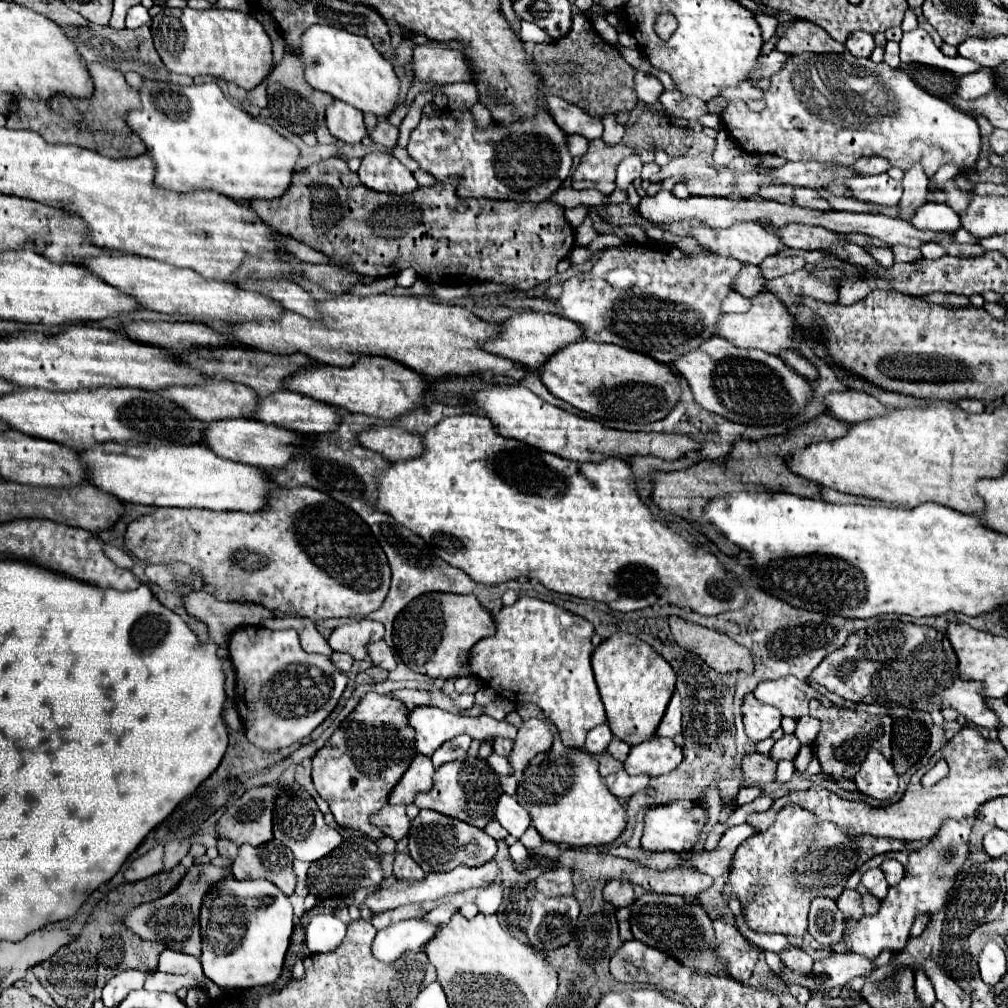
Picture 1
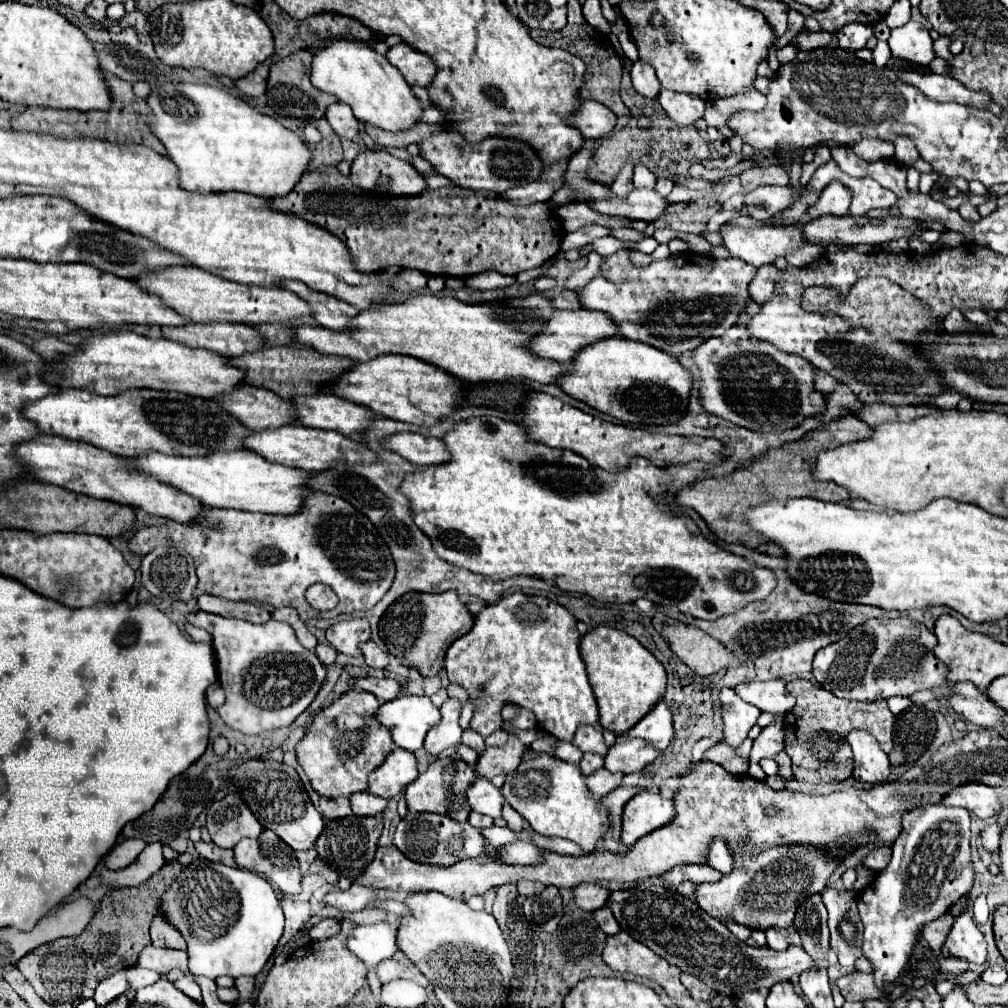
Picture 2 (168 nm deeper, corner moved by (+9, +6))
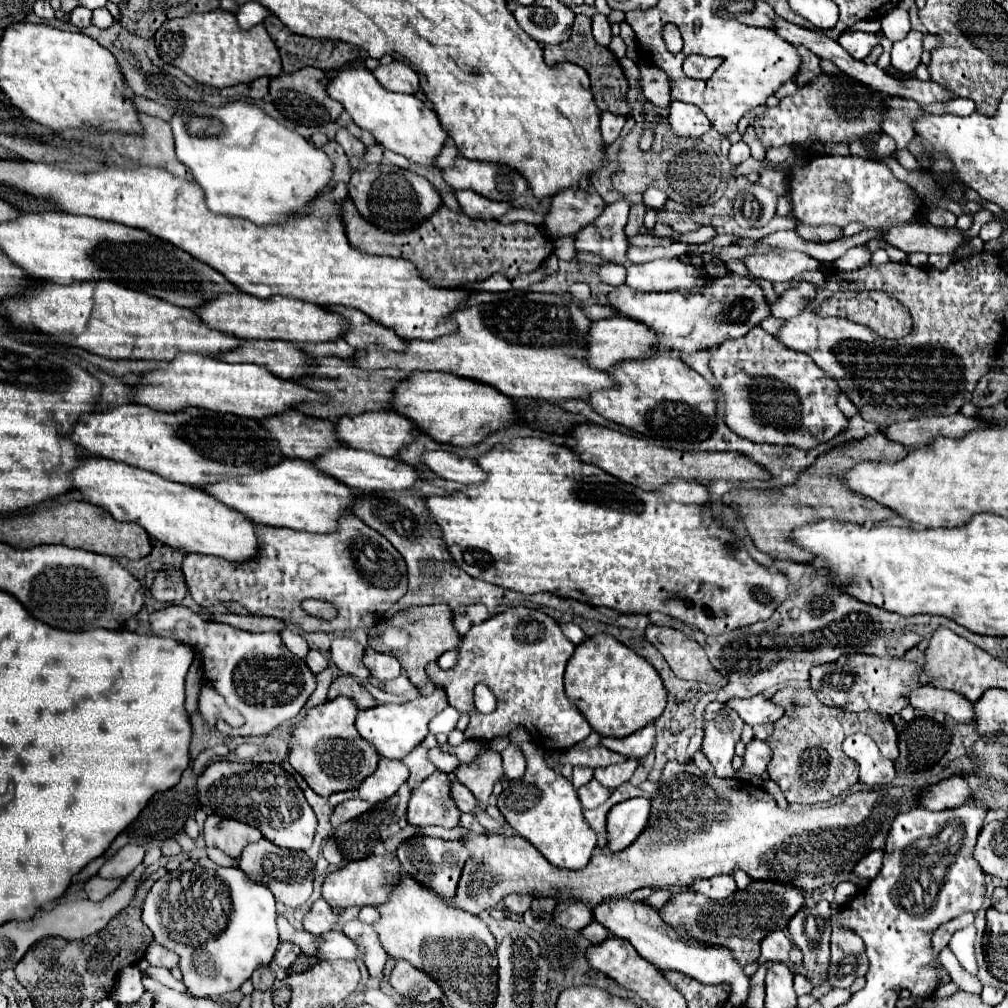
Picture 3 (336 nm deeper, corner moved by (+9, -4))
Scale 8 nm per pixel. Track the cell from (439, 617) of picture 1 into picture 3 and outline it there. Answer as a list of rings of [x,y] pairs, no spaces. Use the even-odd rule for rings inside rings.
[[[449,605],[409,607],[405,611],[395,613],[391,619],[377,623],[369,631],[369,647],[373,647],[377,653],[389,653],[397,661],[401,661],[401,667],[405,669],[409,681],[419,689],[419,693],[423,697],[427,697],[435,691],[435,685],[429,681],[429,677],[425,673],[425,665],[439,659],[445,651],[457,649],[459,641],[461,639],[453,627]]]

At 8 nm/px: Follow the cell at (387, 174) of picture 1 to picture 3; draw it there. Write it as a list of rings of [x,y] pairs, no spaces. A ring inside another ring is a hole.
[[[385,163],[365,165],[353,171],[349,181],[349,197],[365,221],[391,233],[421,225],[427,221],[427,217],[431,217],[431,213],[435,213],[435,209],[439,209],[439,205],[443,205],[439,191],[425,177]]]

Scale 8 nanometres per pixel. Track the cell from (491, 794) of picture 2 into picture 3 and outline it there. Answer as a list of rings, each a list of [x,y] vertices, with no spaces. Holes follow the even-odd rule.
[[[453,781],[453,785],[451,785],[451,797],[453,797],[453,801],[457,803],[457,807],[459,807],[463,813],[471,813],[471,811],[475,809],[475,805],[479,803],[479,801],[473,797],[473,793],[471,793],[465,785],[461,785],[459,781]]]

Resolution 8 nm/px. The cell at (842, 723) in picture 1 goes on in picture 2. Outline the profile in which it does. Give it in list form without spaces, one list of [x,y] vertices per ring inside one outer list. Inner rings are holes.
[[[797,679],[789,683],[791,695],[797,699],[791,715],[785,719],[785,751],[793,761],[793,777],[809,783],[845,781],[853,771],[853,753],[847,743],[847,733],[853,729],[869,731],[885,753],[893,747],[893,713],[885,701],[847,701],[813,685],[811,681]]]

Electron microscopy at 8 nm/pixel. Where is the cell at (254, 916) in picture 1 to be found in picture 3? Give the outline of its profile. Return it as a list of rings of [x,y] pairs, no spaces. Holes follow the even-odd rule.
[[[185,859],[179,869],[157,879],[143,903],[143,923],[151,929],[153,941],[179,955],[179,969],[189,997],[219,997],[231,993],[251,977],[251,973],[273,959],[279,943],[275,925],[275,899],[269,887],[255,883],[239,867],[219,867],[211,859]]]

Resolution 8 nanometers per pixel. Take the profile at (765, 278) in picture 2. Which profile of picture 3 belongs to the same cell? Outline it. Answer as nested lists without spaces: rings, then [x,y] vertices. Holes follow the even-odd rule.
[[[803,281],[799,285],[789,287],[785,293],[781,293],[777,303],[771,305],[771,313],[773,313],[773,317],[791,319],[799,311],[803,311],[815,297],[817,297],[817,289],[813,289],[811,283]]]

